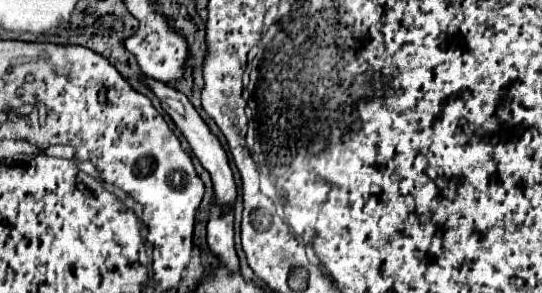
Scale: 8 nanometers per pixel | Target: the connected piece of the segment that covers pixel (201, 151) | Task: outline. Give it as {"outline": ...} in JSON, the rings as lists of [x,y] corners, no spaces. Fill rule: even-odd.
{"outline":[[[146,77],[142,79],[148,89],[162,101],[162,109],[172,117],[172,121],[176,123],[176,127],[184,133],[184,137],[188,139],[194,155],[200,159],[202,167],[210,173],[212,177],[212,183],[214,183],[214,195],[216,199],[220,199],[220,203],[228,203],[228,207],[234,205],[234,199],[236,199],[236,183],[234,183],[234,177],[232,177],[232,171],[230,171],[230,165],[228,165],[228,159],[226,159],[226,153],[220,145],[220,141],[216,139],[216,135],[208,129],[208,125],[202,121],[202,117],[198,115],[198,111],[192,107],[192,103],[188,101],[186,95],[182,95],[180,91],[176,91],[174,87],[162,83],[162,81],[156,81],[152,77]]]}

